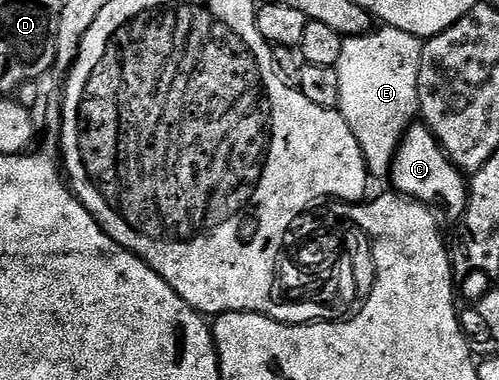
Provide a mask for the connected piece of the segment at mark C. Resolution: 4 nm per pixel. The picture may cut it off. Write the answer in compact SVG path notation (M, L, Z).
M414 123L407 129L398 150L394 152L394 159L390 163L389 184L401 193L403 197L411 198L423 203L442 201L442 205L455 219L461 218L466 212L466 198L468 196L468 181L462 170L457 169L450 161L448 154L442 149L434 137L434 132L426 128L425 124Z

